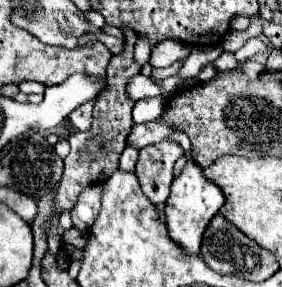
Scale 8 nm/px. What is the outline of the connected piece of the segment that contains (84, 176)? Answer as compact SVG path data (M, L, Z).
M131 36L125 38L125 52L117 54L109 60L109 66L107 66L109 88L103 90L103 94L99 94L99 98L95 98L91 128L87 132L71 134L67 140L71 144L71 152L65 158L65 170L63 170L59 192L55 198L55 208L59 208L59 210L71 210L73 204L77 202L77 196L87 186L105 182L119 168L119 154L123 152L127 134L133 128L133 118L131 118L133 102L125 94L125 86L127 86L131 74L137 74L141 70L141 66L133 60L133 46L135 46L135 42L131 42Z

